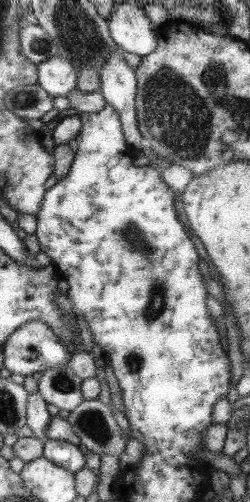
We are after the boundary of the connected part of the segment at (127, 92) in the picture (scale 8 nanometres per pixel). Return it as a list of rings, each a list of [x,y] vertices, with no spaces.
[[[115,49],[115,53],[103,65],[99,79],[103,98],[121,117],[126,142],[133,148],[141,150],[145,145],[145,140],[139,131],[136,114],[137,78],[135,70],[127,64],[120,53],[116,53]]]

